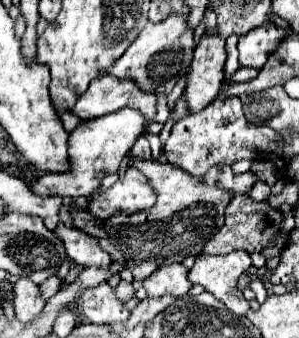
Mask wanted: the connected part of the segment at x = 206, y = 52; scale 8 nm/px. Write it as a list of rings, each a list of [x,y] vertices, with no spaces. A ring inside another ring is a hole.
[[[215,27],[201,37],[201,43],[197,45],[193,55],[191,75],[185,87],[185,97],[191,113],[205,109],[219,93],[225,59],[225,37],[221,37],[219,29]]]

